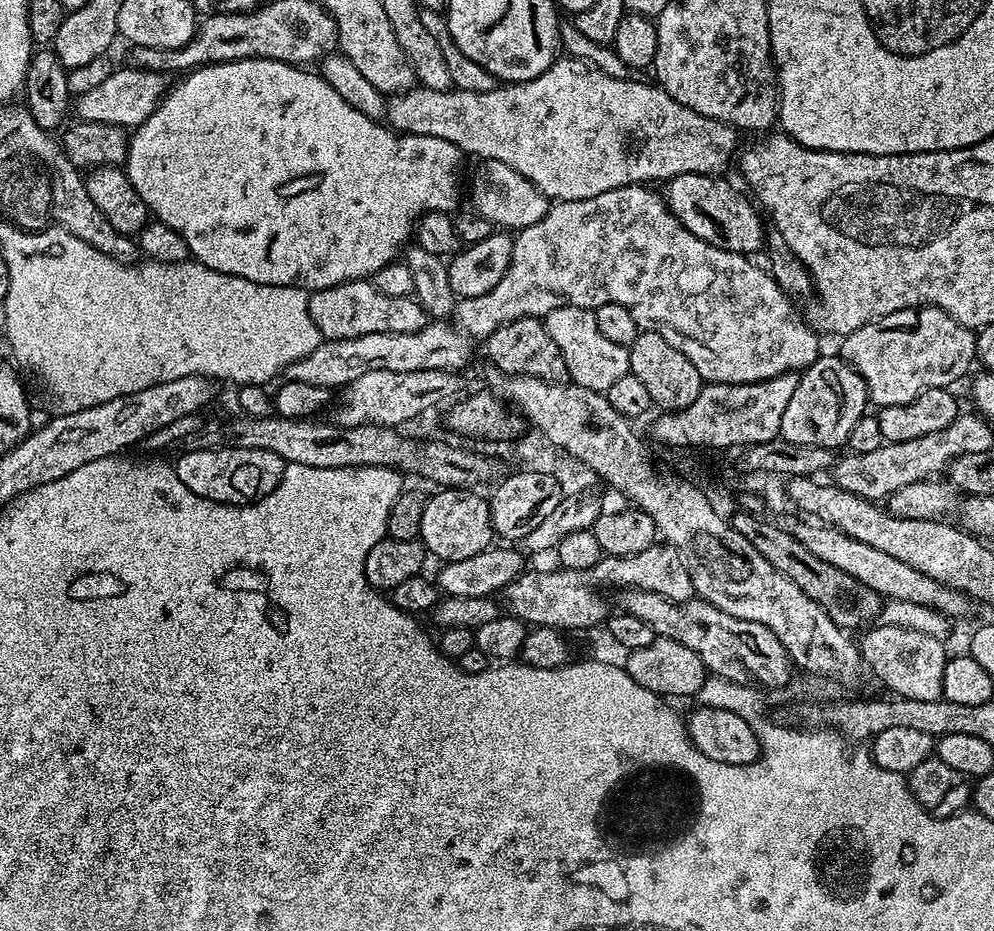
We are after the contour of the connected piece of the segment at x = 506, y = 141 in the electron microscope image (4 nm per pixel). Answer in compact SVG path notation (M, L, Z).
M557 59L538 78L517 84L501 83L494 90L462 92L449 90L435 92L423 86L413 86L406 92L393 95L386 104L386 120L395 131L409 136L433 136L454 142L461 153L468 152L480 160L506 162L522 178L530 178L549 201L585 200L606 190L618 190L631 184L651 185L651 180L667 182L678 174L723 173L728 163L737 155L737 129L729 124L706 118L674 102L666 90L655 83L643 84L629 78L610 78L583 60Z

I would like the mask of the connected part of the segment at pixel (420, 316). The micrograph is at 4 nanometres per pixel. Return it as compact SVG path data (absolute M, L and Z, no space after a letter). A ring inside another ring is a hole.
M371 279L351 280L311 293L310 316L324 340L362 338L362 334L414 334L430 323L428 311L412 296L390 298L373 286Z

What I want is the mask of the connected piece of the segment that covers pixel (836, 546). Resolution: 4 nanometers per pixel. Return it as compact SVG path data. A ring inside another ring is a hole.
M819 522L804 523L808 524L791 525L790 528L798 542L802 542L815 558L836 566L838 570L844 571L850 578L864 585L871 593L876 593L881 598L909 600L927 608L935 608L948 618L967 614L970 600L964 593L942 582L934 582L934 578L914 570L914 566L906 566L906 562L898 562L898 558L893 558L882 550L874 550L874 546L866 546L866 542L858 542L858 538L850 538L850 534L842 534L842 530L830 528Z

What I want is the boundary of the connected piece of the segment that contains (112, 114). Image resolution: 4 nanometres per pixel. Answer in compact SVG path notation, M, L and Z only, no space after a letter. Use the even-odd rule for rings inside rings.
M135 66L127 67L117 67L98 86L79 93L74 104L75 115L81 120L90 122L119 124L125 130L134 130L142 122L146 122L146 118L154 114L154 110L164 99L170 84L164 81L167 79L163 72L148 72L145 68Z

